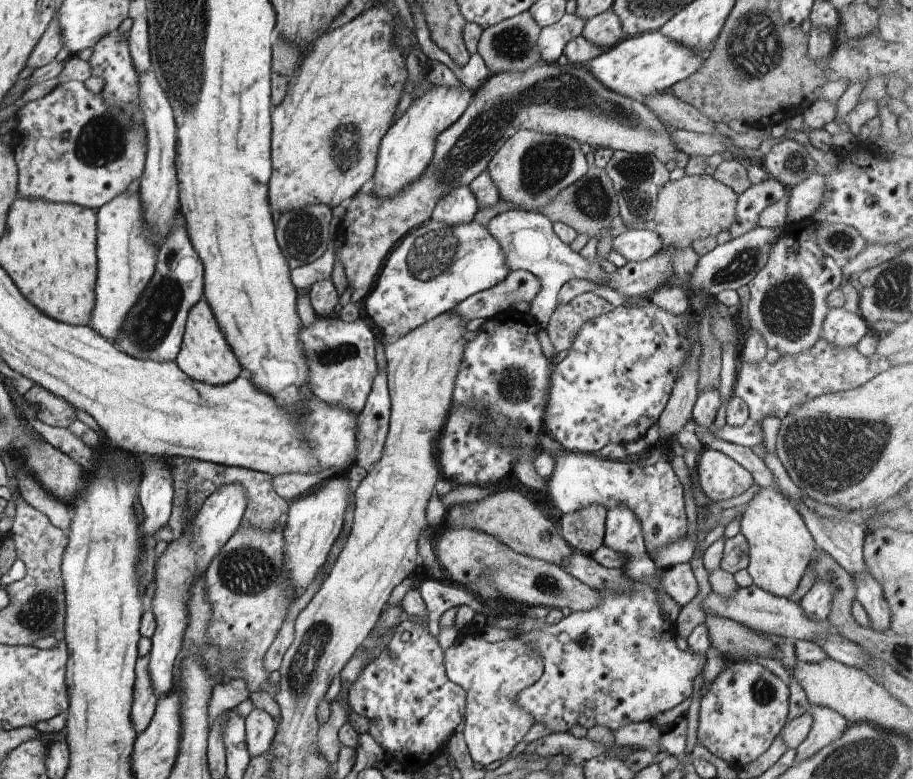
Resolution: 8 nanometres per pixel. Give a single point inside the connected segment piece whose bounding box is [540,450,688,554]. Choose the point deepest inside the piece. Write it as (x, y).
(654, 494)

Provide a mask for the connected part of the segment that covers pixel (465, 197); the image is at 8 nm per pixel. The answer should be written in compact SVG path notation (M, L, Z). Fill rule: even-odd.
M460 186L438 200L431 219L447 226L456 226L472 222L478 210L478 200L470 186Z

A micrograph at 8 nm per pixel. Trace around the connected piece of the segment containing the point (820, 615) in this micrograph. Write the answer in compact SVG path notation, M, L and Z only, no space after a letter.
M816 581L798 602L804 615L812 621L826 621L831 612L833 592L830 582Z

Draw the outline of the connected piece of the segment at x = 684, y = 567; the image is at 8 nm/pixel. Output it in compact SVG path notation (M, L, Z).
M681 563L663 570L661 586L681 608L690 603L698 594L694 569L689 563Z

